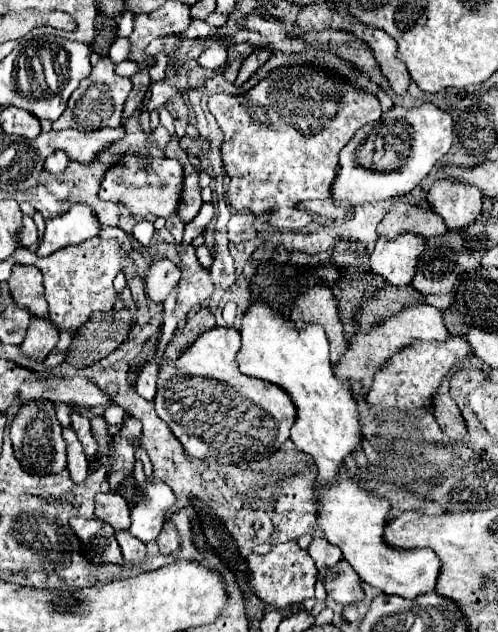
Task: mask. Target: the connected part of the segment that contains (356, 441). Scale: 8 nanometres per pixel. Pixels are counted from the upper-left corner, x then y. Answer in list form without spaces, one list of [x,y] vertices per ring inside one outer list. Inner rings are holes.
[[[250,299],[248,309],[242,315],[242,347],[236,355],[238,369],[244,375],[258,377],[264,381],[270,381],[274,385],[280,385],[284,391],[292,395],[292,401],[296,401],[296,423],[292,427],[290,439],[294,441],[296,449],[308,453],[316,467],[318,477],[314,483],[314,499],[318,505],[318,527],[328,543],[338,545],[342,549],[342,557],[354,565],[360,579],[372,587],[378,587],[382,593],[394,593],[404,599],[416,599],[422,593],[436,591],[436,583],[440,577],[440,557],[432,549],[396,549],[390,547],[384,541],[384,527],[388,525],[388,513],[392,509],[390,501],[382,495],[376,495],[374,491],[368,491],[364,483],[356,477],[348,475],[348,469],[344,467],[346,457],[354,457],[356,465],[360,469],[370,467],[366,453],[364,453],[364,435],[360,427],[360,415],[358,415],[358,401],[352,395],[350,383],[346,379],[338,379],[334,375],[330,357],[328,357],[328,339],[324,333],[324,327],[320,323],[304,323],[298,327],[292,319],[286,319],[280,311],[272,309],[264,299]]]

